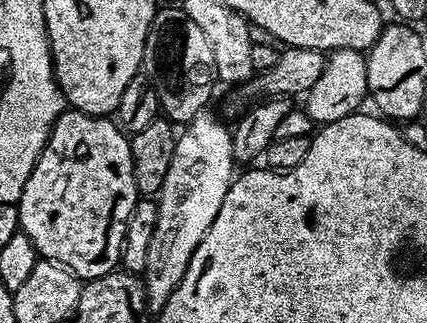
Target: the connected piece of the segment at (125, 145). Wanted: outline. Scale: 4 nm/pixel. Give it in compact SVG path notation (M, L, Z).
M65 110L54 122L46 146L34 170L30 170L30 178L26 178L26 186L18 201L20 231L34 242L43 259L69 268L81 281L97 280L107 272L117 271L124 249L126 226L137 199L132 146L119 123L103 116Z

